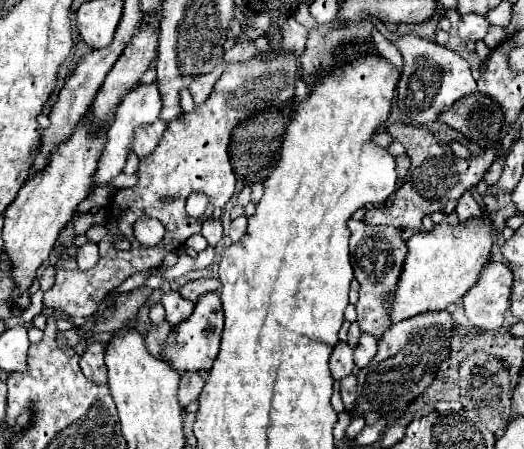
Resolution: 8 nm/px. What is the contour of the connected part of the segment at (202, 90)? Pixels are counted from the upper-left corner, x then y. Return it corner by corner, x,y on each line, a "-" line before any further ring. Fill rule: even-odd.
217,66
213,72
203,74
203,76
197,76
197,78
195,78
195,82
191,82
189,92
191,92
191,96
193,96
195,104
203,104
203,102
209,98
209,94
211,94
211,90
213,90
215,82
219,80
221,72
223,72
223,66

